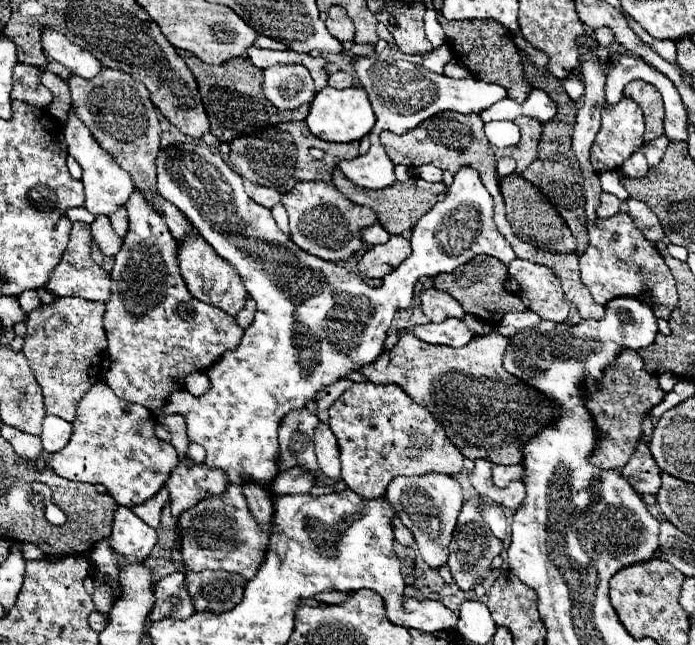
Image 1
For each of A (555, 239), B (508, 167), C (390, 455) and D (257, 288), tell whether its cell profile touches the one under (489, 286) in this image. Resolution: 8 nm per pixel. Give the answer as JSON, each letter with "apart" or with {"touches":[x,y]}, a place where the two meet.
{"A":"apart","B":"apart","C":"apart","D":{"touches":[472,258]}}

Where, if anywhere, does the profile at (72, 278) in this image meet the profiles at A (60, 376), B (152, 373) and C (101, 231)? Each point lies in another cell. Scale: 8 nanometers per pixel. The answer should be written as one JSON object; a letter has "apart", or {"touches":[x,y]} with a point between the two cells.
{"A":{"touches":[82,298]},"B":{"touches":[110,288]},"C":{"touches":[91,232]}}

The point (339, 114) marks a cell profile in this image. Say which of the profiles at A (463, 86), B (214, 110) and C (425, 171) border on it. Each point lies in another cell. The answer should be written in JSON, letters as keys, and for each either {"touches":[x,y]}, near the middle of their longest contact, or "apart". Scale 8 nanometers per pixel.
{"A":{"touches":[370,105]},"B":{"touches":[308,112]},"C":"apart"}

